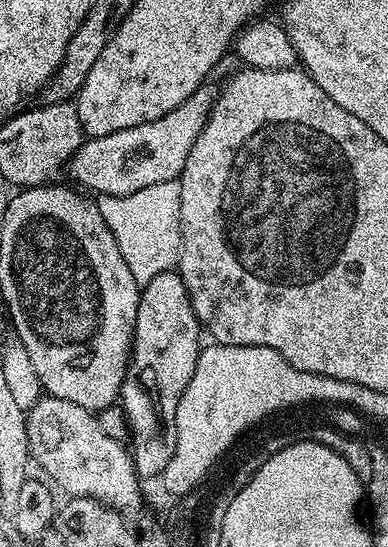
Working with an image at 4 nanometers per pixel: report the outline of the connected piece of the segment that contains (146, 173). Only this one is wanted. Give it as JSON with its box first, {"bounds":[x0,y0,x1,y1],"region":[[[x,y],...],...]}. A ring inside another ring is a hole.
{"bounds":[68,87,218,196],"region":[[[209,87],[197,88],[187,102],[179,102],[171,114],[163,114],[163,118],[155,118],[155,122],[143,122],[127,130],[86,139],[68,163],[68,175],[73,175],[82,189],[90,188],[85,190],[103,196],[135,194],[135,190],[143,190],[143,186],[178,179],[185,169],[187,154],[191,154],[195,138],[203,134],[203,126],[207,126],[207,118],[218,98],[218,89]]]}

